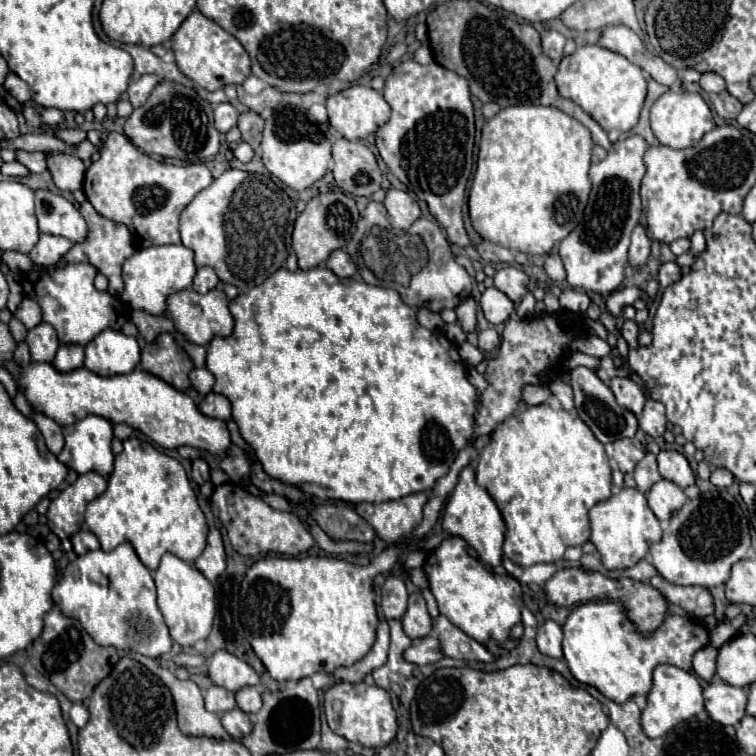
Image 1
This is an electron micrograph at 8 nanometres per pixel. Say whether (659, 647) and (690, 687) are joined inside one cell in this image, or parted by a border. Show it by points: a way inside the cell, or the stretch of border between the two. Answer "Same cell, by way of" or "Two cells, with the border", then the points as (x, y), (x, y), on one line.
Two cells, with the border (645, 699), (652, 689), (653, 673), (658, 666), (669, 664), (692, 672)

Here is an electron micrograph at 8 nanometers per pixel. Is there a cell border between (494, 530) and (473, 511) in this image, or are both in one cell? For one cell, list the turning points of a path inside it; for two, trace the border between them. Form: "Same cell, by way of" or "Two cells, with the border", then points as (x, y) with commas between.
Same cell, by way of (473, 533)

